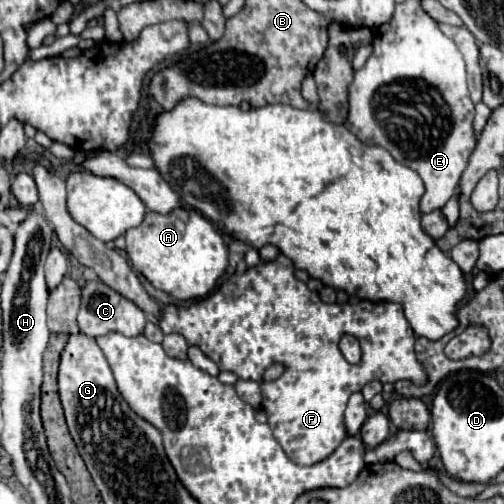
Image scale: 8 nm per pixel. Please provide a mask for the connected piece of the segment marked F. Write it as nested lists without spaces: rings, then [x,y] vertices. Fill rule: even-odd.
[[[280,254],[272,262],[260,262],[258,266],[248,268],[242,276],[234,274],[202,302],[194,302],[188,308],[166,306],[160,328],[164,334],[178,332],[188,340],[188,344],[198,344],[200,350],[210,360],[214,360],[220,370],[230,370],[238,378],[260,382],[264,396],[262,408],[268,414],[268,426],[272,428],[274,438],[280,442],[286,456],[300,466],[312,466],[316,462],[322,462],[340,446],[340,442],[346,438],[346,402],[350,394],[362,390],[362,386],[370,380],[410,380],[414,384],[426,384],[426,372],[414,356],[416,336],[400,304],[370,300],[360,300],[358,304],[326,304],[320,300],[318,294],[312,294],[308,286],[294,276],[294,264],[284,254]],[[342,334],[352,334],[356,340],[360,340],[360,364],[350,364],[342,356],[338,348]],[[274,362],[284,364],[286,370],[278,380],[266,384],[262,380],[262,374]]]

